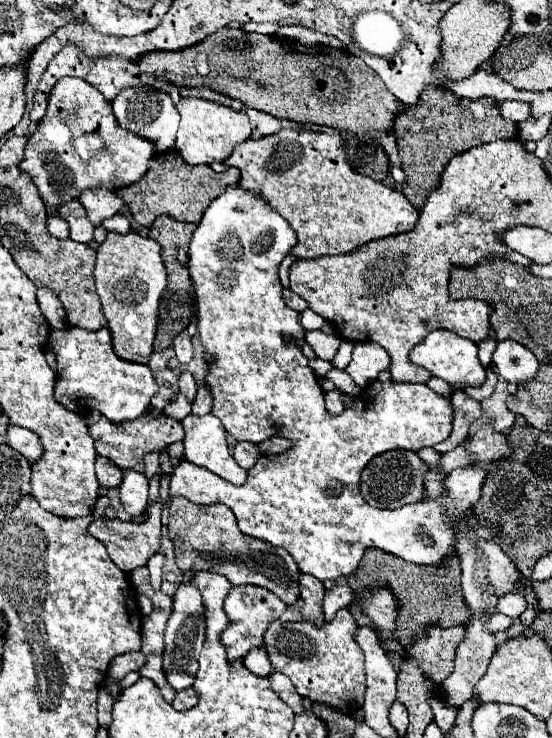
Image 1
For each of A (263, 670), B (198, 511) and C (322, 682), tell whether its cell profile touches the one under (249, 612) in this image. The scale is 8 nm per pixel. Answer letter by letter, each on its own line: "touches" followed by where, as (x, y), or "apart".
A: touches (251, 650)
B: touches (264, 588)
C: touches (265, 632)

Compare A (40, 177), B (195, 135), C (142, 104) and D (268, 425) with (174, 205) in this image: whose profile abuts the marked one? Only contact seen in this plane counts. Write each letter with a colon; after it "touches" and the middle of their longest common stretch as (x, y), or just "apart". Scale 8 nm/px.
A: touches (140, 177)
B: touches (186, 160)
C: touches (165, 150)
D: touches (214, 198)

